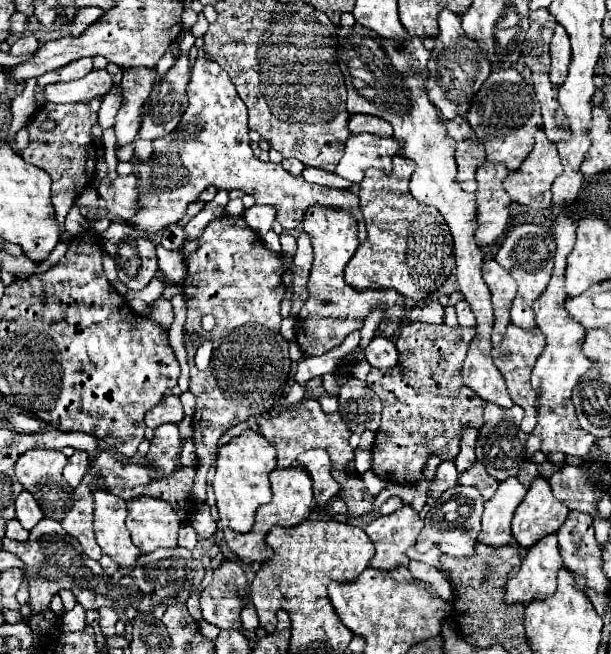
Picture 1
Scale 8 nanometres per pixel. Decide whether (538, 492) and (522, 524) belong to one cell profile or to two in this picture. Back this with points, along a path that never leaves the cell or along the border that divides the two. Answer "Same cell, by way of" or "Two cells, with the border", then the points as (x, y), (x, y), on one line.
Same cell, by way of (530, 518)

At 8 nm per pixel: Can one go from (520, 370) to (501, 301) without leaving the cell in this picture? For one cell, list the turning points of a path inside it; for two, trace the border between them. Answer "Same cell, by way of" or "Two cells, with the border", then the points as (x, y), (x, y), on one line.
Two cells, with the border (492, 346), (499, 345), (499, 343), (505, 338), (506, 330), (510, 322)

